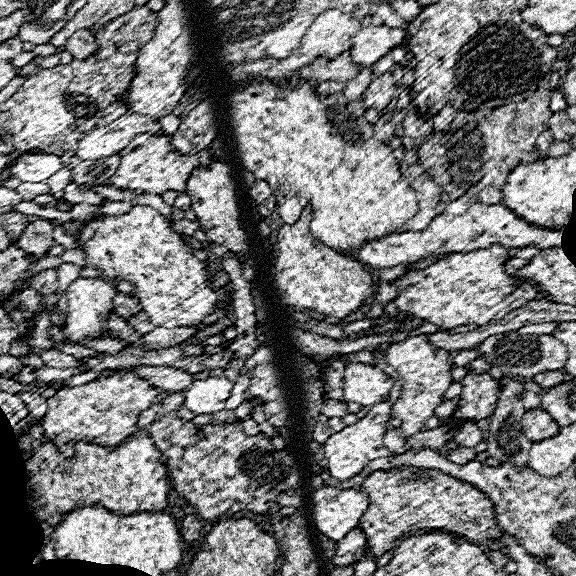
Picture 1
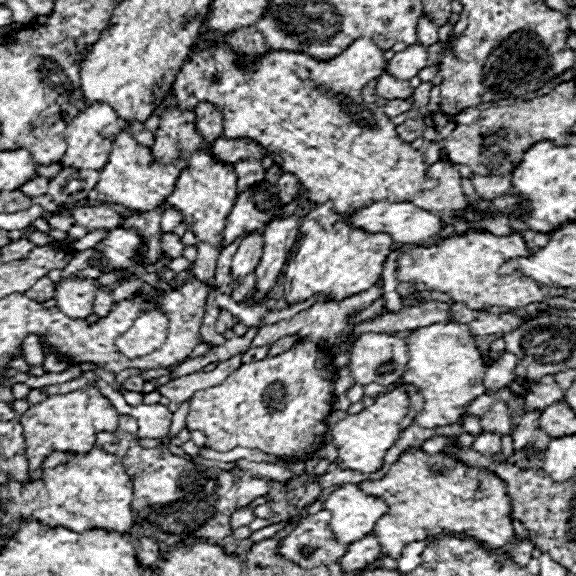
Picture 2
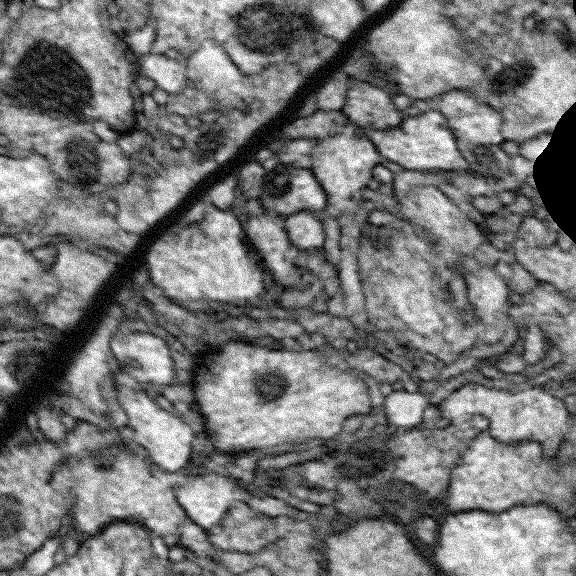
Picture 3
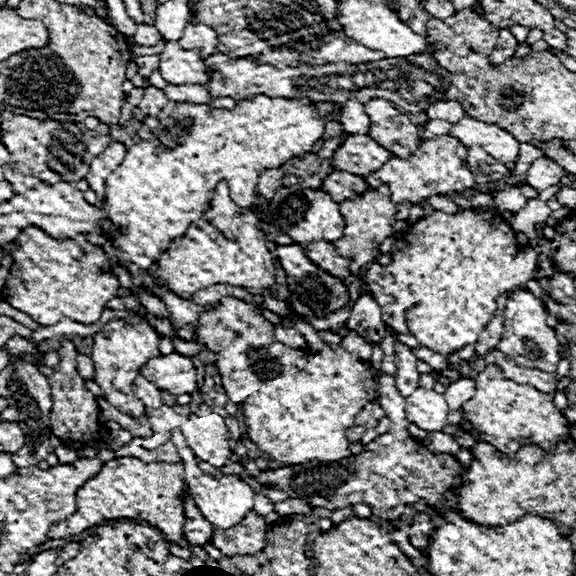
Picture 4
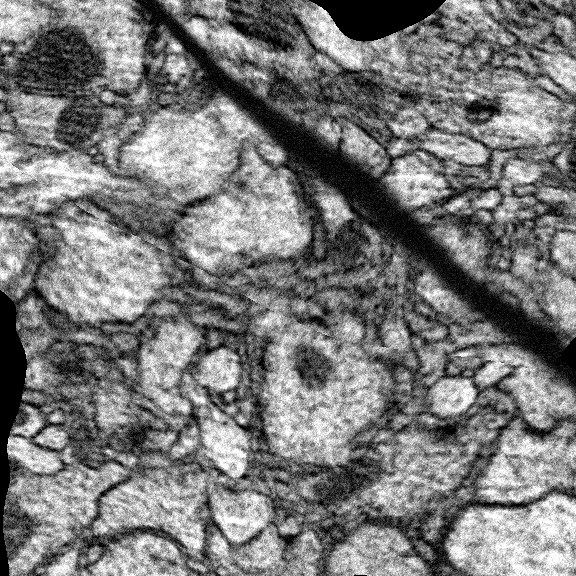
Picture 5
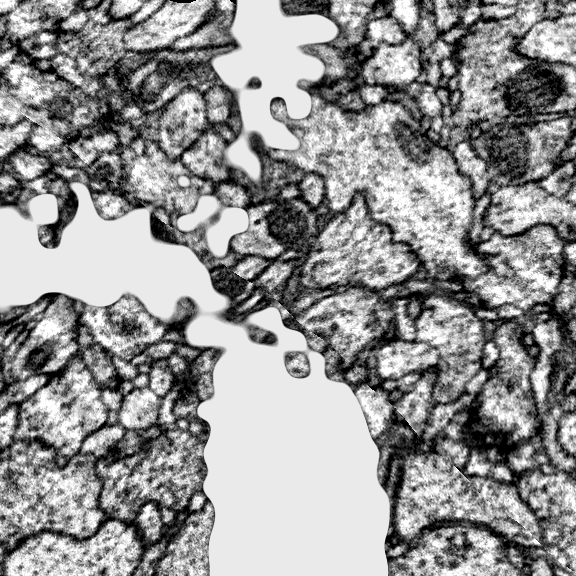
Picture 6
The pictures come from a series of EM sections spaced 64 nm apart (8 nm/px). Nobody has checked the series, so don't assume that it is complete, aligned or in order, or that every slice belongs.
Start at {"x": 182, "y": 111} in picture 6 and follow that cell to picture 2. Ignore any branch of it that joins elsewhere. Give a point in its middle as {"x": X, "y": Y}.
{"x": 177, "y": 136}

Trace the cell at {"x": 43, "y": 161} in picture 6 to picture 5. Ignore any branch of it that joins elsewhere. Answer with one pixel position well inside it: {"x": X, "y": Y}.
{"x": 523, "y": 171}

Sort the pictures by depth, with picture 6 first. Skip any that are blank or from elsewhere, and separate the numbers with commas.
6, 4, 5, 1, 3, 2

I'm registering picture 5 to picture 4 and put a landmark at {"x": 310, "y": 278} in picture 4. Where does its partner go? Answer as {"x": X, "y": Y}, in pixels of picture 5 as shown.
{"x": 351, "y": 228}

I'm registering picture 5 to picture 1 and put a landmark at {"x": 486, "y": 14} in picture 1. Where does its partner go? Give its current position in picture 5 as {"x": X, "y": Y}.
{"x": 74, "y": 15}

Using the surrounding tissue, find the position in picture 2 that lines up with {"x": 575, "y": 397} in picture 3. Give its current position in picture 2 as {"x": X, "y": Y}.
{"x": 14, "y": 403}

